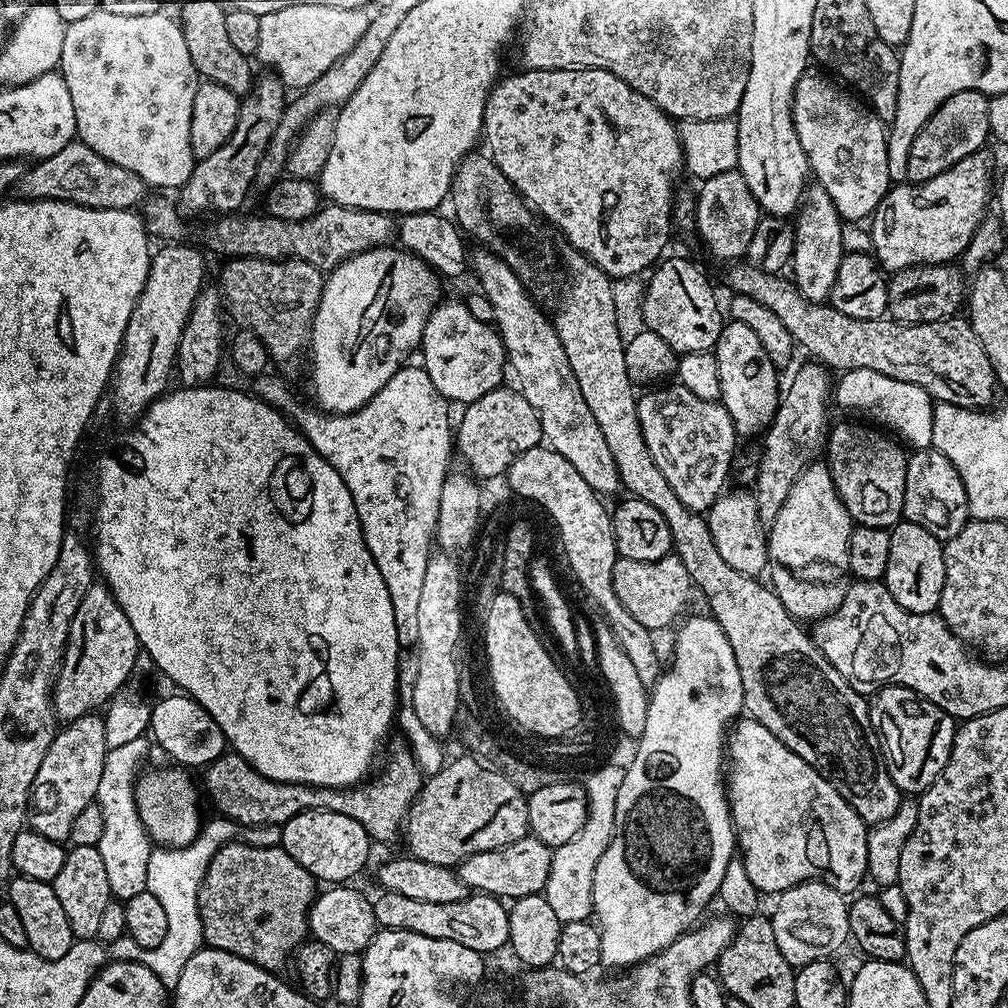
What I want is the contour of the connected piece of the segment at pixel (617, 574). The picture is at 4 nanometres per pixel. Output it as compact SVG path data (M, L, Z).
M675 554L658 558L654 562L634 562L634 558L617 559L614 566L614 594L618 594L618 602L642 622L642 626L653 630L664 628L684 608L688 600L688 591L694 585L690 574L686 574L686 566Z

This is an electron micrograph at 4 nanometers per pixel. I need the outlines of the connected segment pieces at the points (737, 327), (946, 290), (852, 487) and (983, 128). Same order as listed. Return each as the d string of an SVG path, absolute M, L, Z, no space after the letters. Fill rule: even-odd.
M732 320L725 323L724 329L714 349L718 362L720 378L720 399L724 409L736 427L737 437L759 437L775 418L776 410L781 402L782 382L776 377L776 367L762 342L758 342L758 334L750 330L750 326L742 326L742 322Z
M951 263L919 264L901 272L891 273L888 280L888 311L900 324L942 322L961 311L966 300L966 276ZM965 279L965 280L964 280Z
M833 423L831 425L826 437L826 454L828 452L826 463L832 470L836 493L842 498L853 521L857 525L865 524L875 528L891 529L892 525L900 523L904 514L904 487L906 486L908 456L906 452L903 452L905 449L895 439L885 435L883 431L872 426L865 426L863 423L860 424L835 425Z
M962 90L958 94L950 94L950 98L946 98L946 102L942 102L942 106L938 106L938 110L934 110L934 114L930 114L926 126L922 126L922 130L918 130L918 134L914 138L914 146L910 146L910 162L906 162L908 180L912 182L929 180L950 170L958 162L962 162L962 158L981 151L985 147L984 143L990 140L989 126L989 97L978 90Z

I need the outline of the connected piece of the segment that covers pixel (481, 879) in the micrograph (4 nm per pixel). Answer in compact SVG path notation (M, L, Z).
M529 834L518 842L510 842L498 850L486 850L467 856L458 865L458 871L469 890L511 902L523 896L538 896L543 893L550 878L552 853L553 849L547 848L537 836Z

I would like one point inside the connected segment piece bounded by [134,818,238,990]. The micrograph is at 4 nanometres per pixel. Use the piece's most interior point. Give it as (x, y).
(174, 875)

